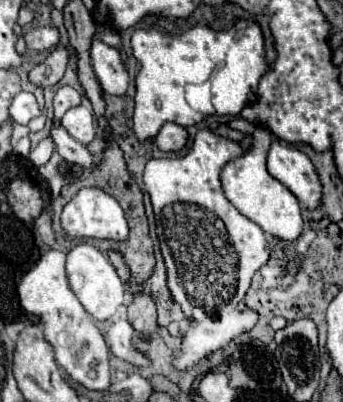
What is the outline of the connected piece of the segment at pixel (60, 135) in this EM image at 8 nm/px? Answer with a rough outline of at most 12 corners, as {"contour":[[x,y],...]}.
{"contour":[[58,121],[50,127],[56,151],[80,167],[96,165],[92,153]]}

